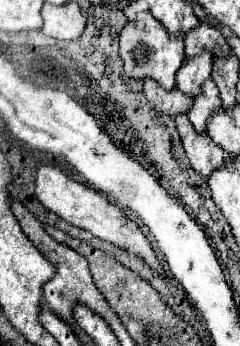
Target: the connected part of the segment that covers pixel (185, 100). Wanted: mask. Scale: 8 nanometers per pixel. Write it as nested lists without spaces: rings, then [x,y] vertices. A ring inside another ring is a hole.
[[[146,78],[144,80],[144,94],[150,106],[158,110],[160,114],[176,116],[182,112],[188,112],[192,106],[192,98],[188,94],[182,94],[178,88],[174,90],[164,90],[156,80]]]

